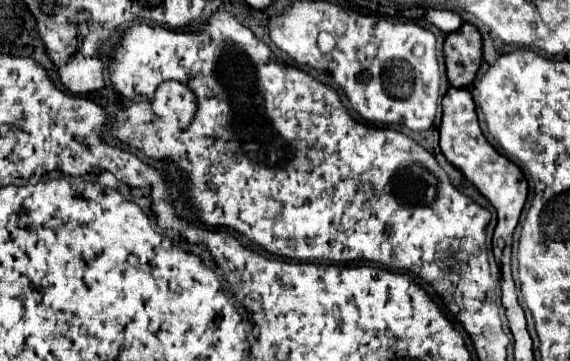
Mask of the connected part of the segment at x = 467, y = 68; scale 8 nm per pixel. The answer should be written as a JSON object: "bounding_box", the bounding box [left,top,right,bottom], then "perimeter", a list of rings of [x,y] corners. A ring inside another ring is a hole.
{"bounding_box":[445,24,481,88],"perimeter":[[[463,24],[461,30],[447,34],[445,46],[447,78],[453,88],[467,88],[473,84],[481,66],[481,34],[473,24]]]}

